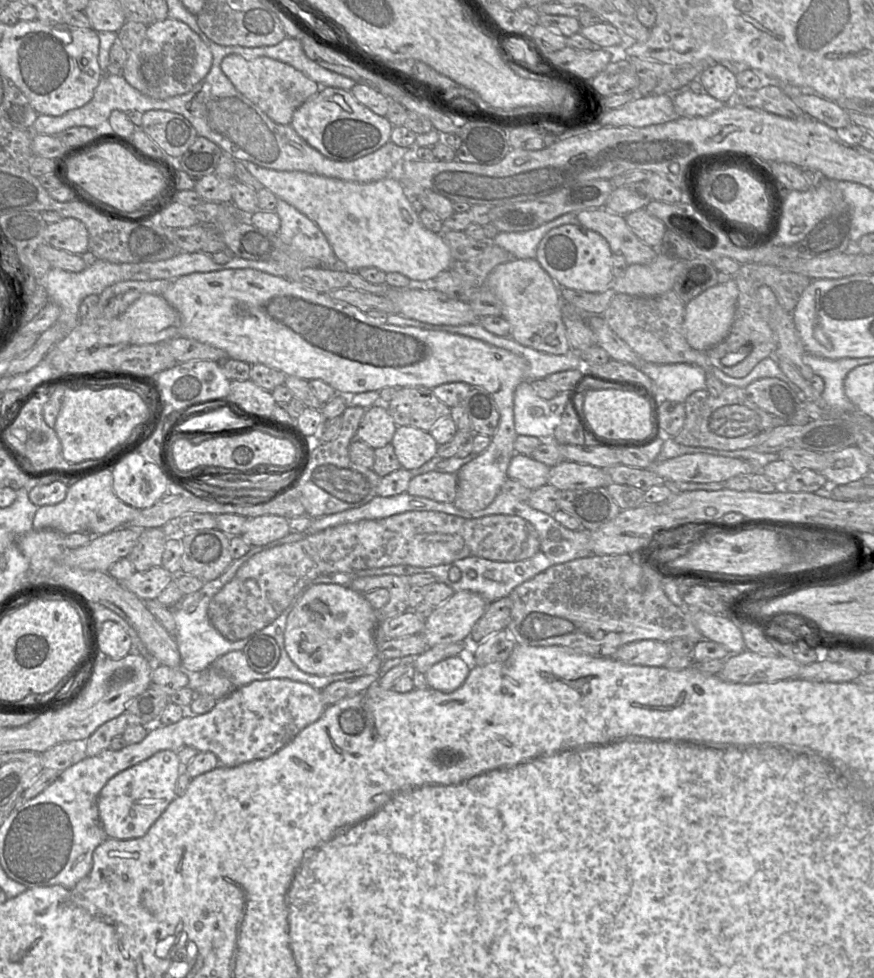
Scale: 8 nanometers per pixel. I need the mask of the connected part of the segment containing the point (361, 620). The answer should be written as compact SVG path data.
M312 584L297 598L287 617L284 646L292 662L305 673L332 675L366 666L377 655L379 614L364 594L339 584Z

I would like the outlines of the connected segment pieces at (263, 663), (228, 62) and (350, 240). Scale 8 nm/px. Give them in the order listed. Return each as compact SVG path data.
M262 634L252 635L242 652L249 667L257 673L271 671L280 658L280 648L276 640Z
M237 54L223 58L221 69L235 88L257 105L273 122L288 125L292 115L304 102L316 95L320 85L294 67L268 57L246 60Z
M250 161L240 163L281 199L314 222L329 242L338 263L347 271L377 268L399 273L410 282L425 282L448 270L453 263L442 234L423 227L409 201L409 194L392 176L359 184L299 171L276 171Z

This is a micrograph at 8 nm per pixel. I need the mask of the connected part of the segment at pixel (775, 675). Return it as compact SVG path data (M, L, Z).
M745 650L739 654L730 654L717 676L737 684L775 683L798 677L802 667L781 655L766 657Z

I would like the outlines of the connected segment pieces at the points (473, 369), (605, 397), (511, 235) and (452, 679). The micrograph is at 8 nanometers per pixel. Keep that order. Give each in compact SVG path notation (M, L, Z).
M225 269L212 272L195 272L188 275L180 276L174 280L168 289L162 294L165 300L179 313L181 318L180 335L181 337L194 339L198 342L205 343L216 348L224 350L228 358L253 364L263 364L272 369L282 371L287 376L294 376L304 380L322 380L330 385L337 394L347 397L367 391L381 391L386 387L404 388L404 387L426 387L434 389L435 387L451 383L465 382L472 387L481 387L489 392L499 412L499 423L488 448L478 454L472 461L468 462L457 472L457 493L454 500L454 505L464 511L475 512L486 508L499 494L503 483L507 480L507 469L511 458L515 454L514 441L517 438L517 433L514 428L514 409L513 397L516 387L524 380L527 380L527 363L519 355L514 354L506 349L499 348L481 340L467 336L453 334L444 331L429 331L410 326L396 326L381 323L367 314L360 311L355 306L352 306L343 301L337 301L330 297L328 293L319 293L299 286L281 276L274 276L256 269Z
M617 389L591 391L584 395L583 414L600 436L616 439L642 439L651 432L651 407L641 395Z
M567 213L529 231L499 232L492 241L508 251L515 259L534 259L538 245L548 231L565 224L577 223L576 213Z
M452 656L432 665L425 676L430 688L450 693L457 690L470 673L470 667L460 656Z

